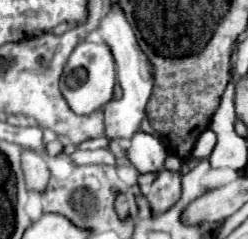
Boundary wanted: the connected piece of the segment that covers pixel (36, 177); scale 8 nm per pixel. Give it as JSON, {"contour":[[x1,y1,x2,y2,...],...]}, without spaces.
{"contour":[[23,150,21,166,23,166,23,172,25,172,27,190,45,192,47,190,47,184,49,184,49,176,51,176,45,158,41,154,37,154,37,152]]}

